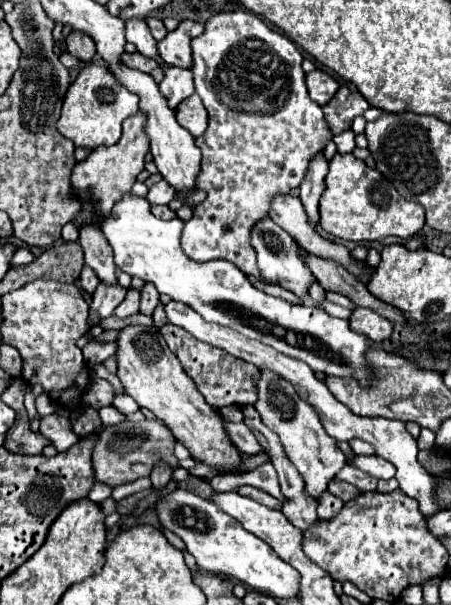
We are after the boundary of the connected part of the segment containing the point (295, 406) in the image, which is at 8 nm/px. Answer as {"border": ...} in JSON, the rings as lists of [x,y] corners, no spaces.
{"border":[[[260,367],[258,371],[260,371],[260,379],[256,381],[258,399],[254,407],[260,413],[262,423],[270,427],[274,433],[278,433],[288,459],[294,463],[294,467],[300,471],[300,475],[306,481],[306,493],[318,499],[318,495],[326,491],[330,479],[346,465],[346,455],[338,449],[336,439],[326,435],[314,407],[302,401],[294,391],[294,387],[286,383],[286,379],[274,375],[274,371],[266,371],[266,367],[264,369]]]}

